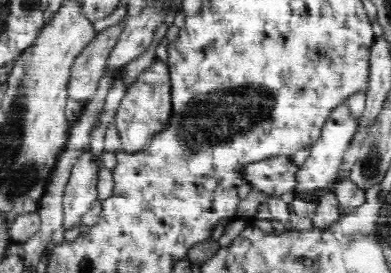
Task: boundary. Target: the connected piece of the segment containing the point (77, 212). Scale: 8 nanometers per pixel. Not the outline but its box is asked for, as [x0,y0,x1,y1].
[61,152,98,230]

